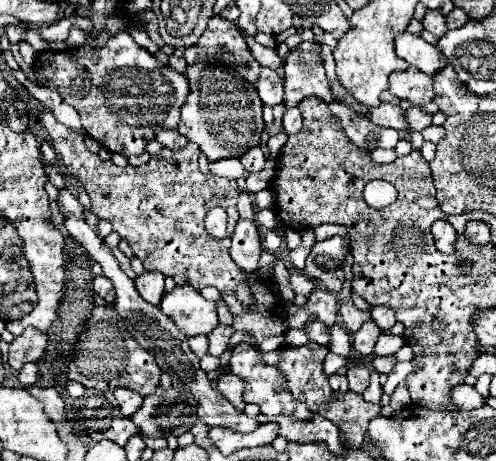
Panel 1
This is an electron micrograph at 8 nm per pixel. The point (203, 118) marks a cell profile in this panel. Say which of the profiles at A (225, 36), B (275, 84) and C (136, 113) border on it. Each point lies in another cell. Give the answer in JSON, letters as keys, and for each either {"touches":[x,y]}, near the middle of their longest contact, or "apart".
{"A":{"touches":[238,73]},"B":{"touches":[258,95]},"C":{"touches":[184,102]}}

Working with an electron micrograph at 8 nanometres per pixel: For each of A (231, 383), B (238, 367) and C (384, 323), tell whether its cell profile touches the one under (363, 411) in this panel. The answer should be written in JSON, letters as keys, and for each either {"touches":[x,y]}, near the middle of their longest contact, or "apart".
{"A":"apart","B":{"touches":[285,385]},"C":"apart"}

